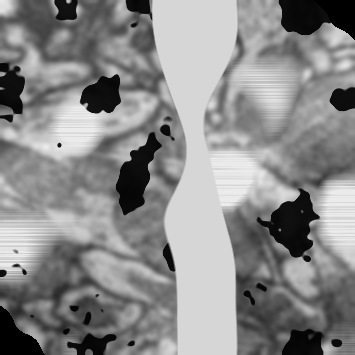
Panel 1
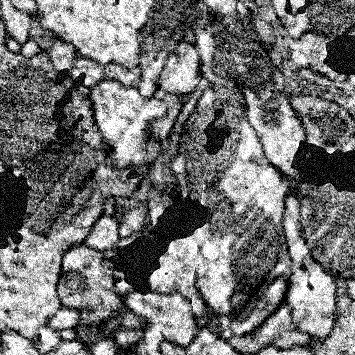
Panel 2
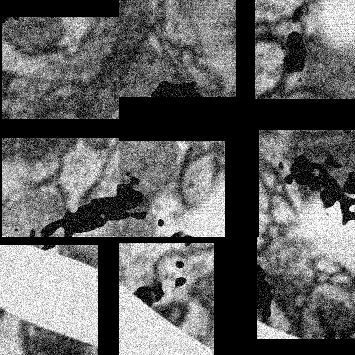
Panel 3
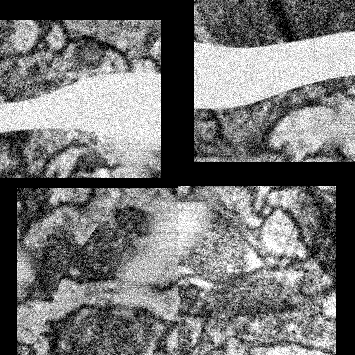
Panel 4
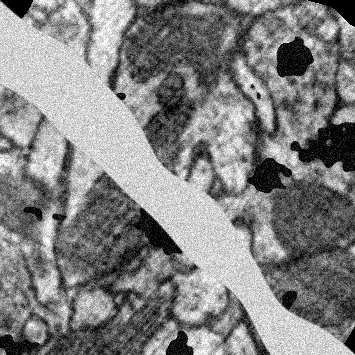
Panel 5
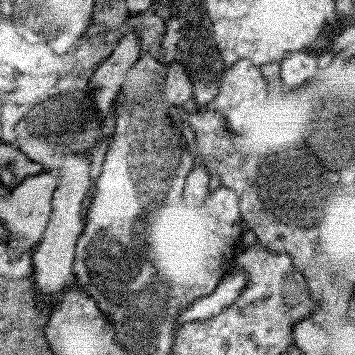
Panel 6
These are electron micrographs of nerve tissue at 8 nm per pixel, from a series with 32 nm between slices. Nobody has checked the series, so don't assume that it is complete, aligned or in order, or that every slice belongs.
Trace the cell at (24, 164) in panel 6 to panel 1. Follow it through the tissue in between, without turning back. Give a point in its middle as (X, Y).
(40, 309)

